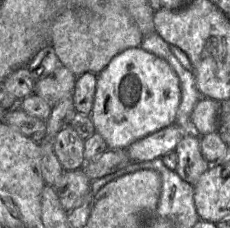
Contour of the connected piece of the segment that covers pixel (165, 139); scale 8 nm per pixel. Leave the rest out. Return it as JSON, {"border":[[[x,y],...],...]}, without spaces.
{"border":[[[173,124],[132,143],[126,152],[131,162],[162,158],[168,152],[175,151],[178,142],[185,135],[181,127]]]}

